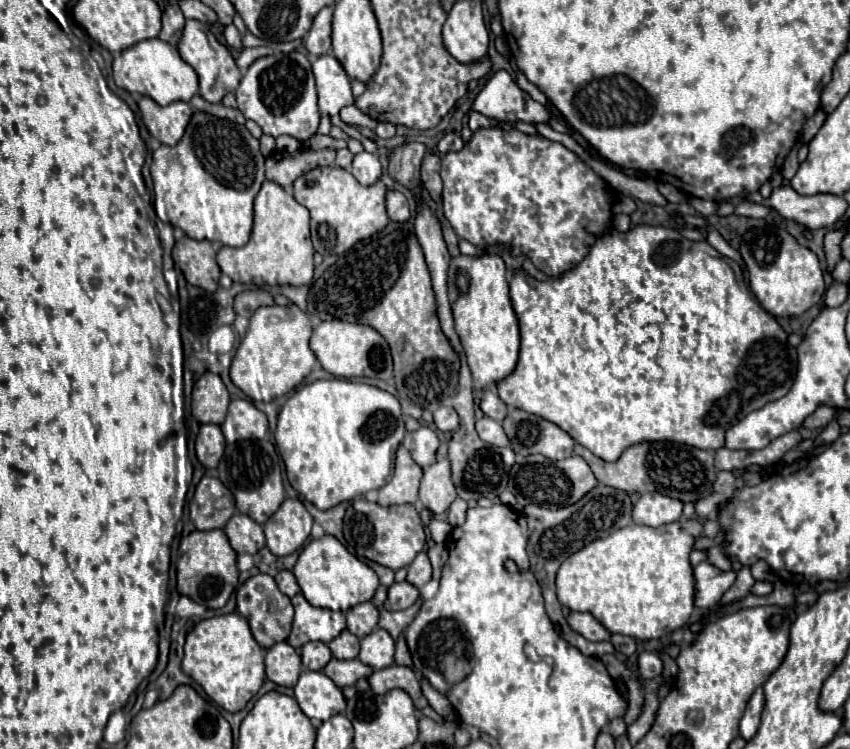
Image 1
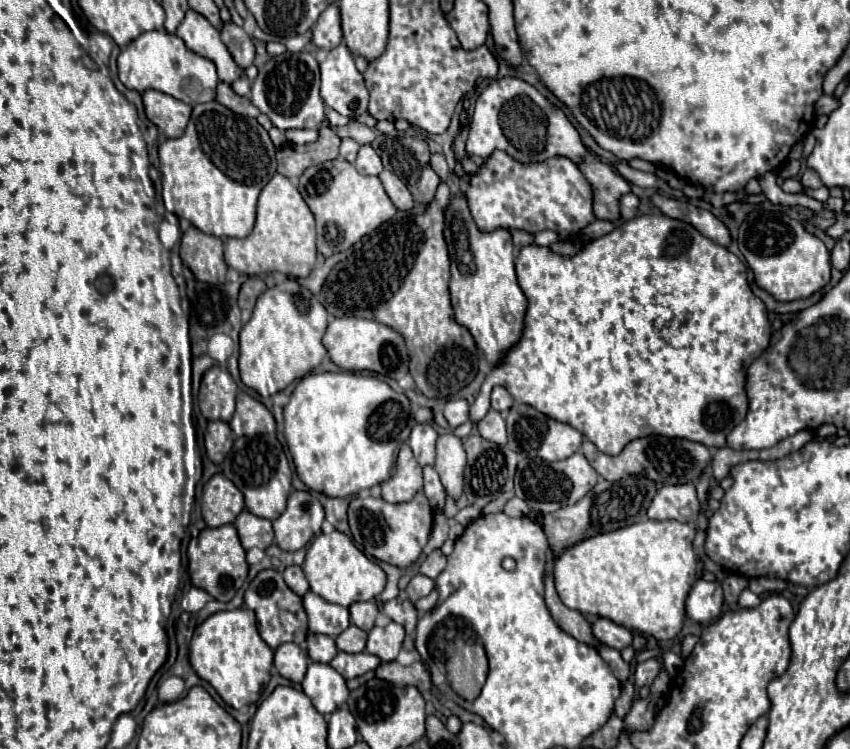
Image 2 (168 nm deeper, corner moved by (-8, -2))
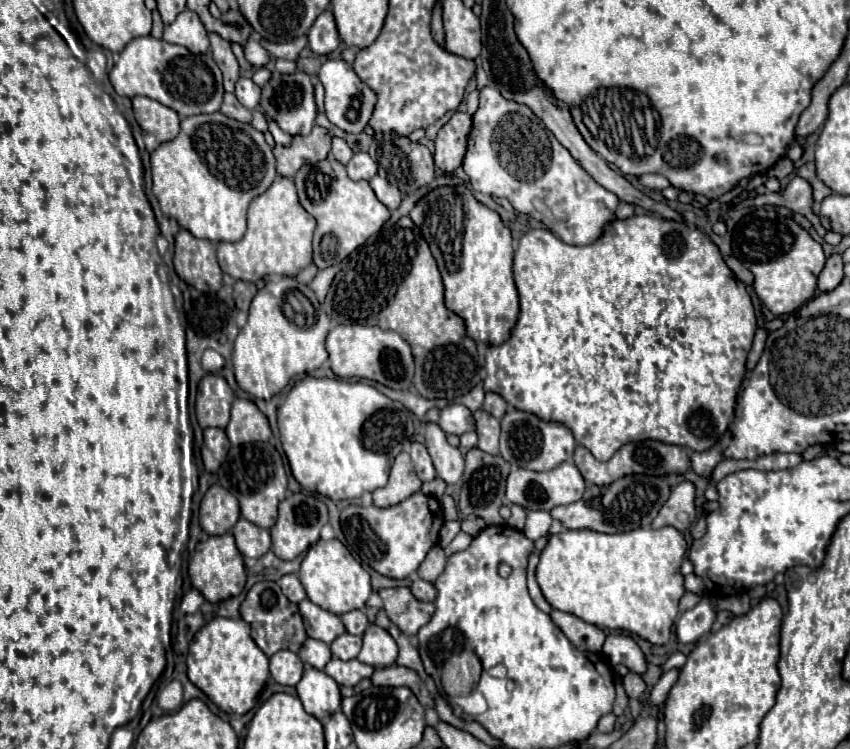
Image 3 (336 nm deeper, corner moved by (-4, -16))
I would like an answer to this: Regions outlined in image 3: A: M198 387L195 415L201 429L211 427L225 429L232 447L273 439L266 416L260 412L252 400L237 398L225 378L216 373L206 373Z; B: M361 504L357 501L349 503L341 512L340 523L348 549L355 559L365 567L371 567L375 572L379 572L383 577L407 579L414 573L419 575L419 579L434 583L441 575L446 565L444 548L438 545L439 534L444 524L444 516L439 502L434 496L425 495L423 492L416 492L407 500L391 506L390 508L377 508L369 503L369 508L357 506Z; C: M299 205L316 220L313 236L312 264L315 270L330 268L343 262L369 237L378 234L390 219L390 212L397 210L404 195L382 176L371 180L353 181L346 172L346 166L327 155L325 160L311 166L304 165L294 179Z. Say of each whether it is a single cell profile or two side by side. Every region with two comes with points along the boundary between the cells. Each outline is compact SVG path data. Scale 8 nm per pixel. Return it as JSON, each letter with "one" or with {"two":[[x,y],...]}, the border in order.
{"A":{"two":[[236,397],[230,406],[229,418],[225,428]]},"B":{"two":[[437,545],[426,554],[415,570],[416,572]]},"C":{"two":[[369,181],[368,184],[374,195],[390,211]]}}

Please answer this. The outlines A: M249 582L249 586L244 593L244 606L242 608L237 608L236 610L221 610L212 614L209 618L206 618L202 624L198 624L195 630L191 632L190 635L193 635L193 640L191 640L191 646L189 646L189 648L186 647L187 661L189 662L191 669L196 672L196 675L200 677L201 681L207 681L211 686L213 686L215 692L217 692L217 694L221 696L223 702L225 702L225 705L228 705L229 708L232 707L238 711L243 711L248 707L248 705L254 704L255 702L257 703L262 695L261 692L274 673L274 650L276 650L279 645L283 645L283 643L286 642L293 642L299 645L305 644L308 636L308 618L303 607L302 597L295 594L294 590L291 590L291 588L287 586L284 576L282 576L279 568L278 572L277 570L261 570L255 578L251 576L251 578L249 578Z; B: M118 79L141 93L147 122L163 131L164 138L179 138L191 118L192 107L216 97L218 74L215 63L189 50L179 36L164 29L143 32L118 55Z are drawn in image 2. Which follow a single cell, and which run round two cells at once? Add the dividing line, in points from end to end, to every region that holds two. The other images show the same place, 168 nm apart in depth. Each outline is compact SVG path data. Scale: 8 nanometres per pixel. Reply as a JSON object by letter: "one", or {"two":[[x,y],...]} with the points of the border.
{"A":{"two":[[243,606],[246,606],[254,614],[260,637],[273,650]]},"B":{"two":[[141,93],[145,89],[158,89],[192,106]]}}

